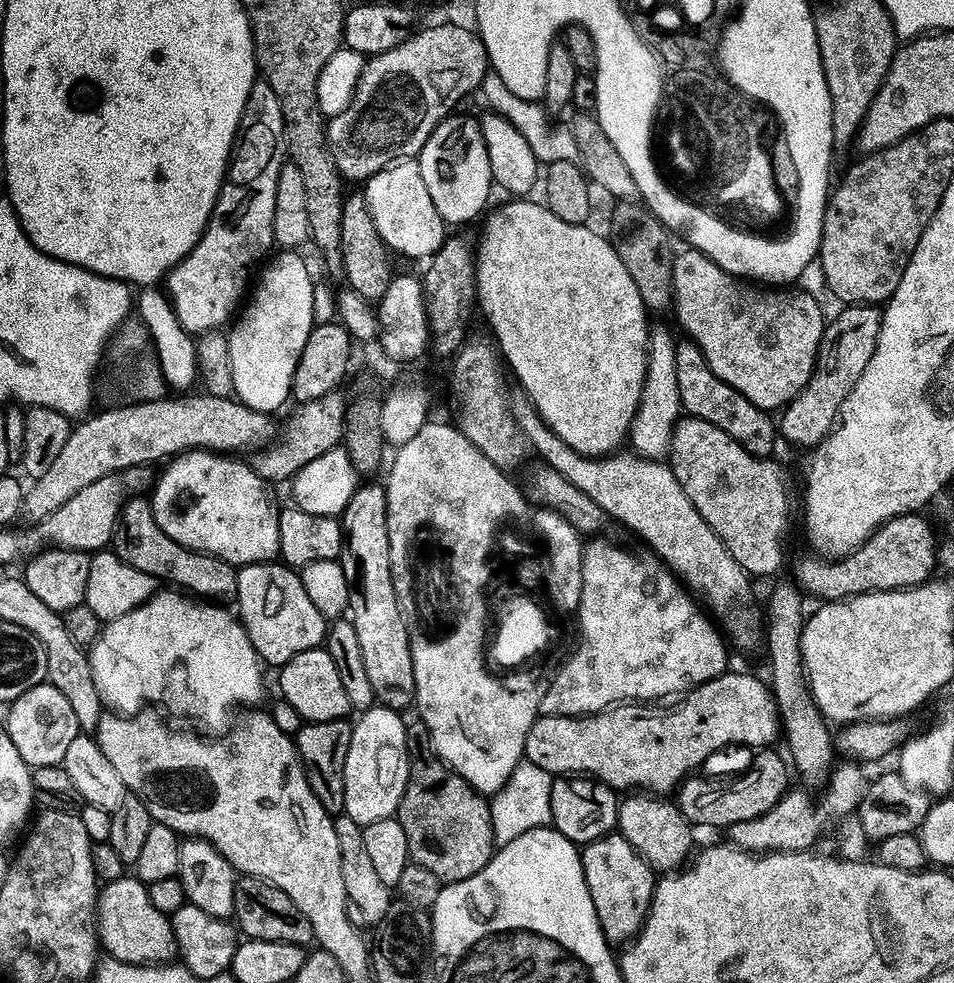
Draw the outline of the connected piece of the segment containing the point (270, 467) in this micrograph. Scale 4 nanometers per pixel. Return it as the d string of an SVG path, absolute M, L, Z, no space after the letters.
M334 391L300 406L300 409L288 420L284 440L271 443L267 450L257 453L255 455L257 457L251 460L250 466L259 474L261 480L271 482L284 478L291 479L302 466L328 453L331 448L337 447L343 441L346 400L340 395L339 391Z

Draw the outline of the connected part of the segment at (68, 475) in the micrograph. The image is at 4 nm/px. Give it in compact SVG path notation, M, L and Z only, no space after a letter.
M192 394L177 395L177 400L163 398L131 402L119 407L108 406L102 410L105 412L98 414L96 412L81 419L73 427L70 438L66 438L66 446L62 446L62 451L59 452L58 459L50 466L50 470L46 470L46 474L35 477L27 485L24 494L23 519L25 521L28 519L29 525L41 524L46 517L54 514L54 510L58 510L58 506L62 506L70 498L74 498L74 494L78 494L78 490L85 489L90 483L96 482L112 472L120 472L128 467L140 465L152 466L155 465L155 460L164 462L189 450L211 450L217 454L236 454L239 453L236 452L239 448L260 450L273 439L273 417L269 413L247 408L232 396L218 398L207 394L190 395Z

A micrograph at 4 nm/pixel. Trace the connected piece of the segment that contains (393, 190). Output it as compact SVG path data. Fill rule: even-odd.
M405 158L389 164L381 172L368 177L363 188L362 195L368 204L370 218L374 218L374 226L389 249L406 256L430 258L444 244L444 219L438 210L434 210L430 190L426 190L426 182L422 182L420 165L415 159Z

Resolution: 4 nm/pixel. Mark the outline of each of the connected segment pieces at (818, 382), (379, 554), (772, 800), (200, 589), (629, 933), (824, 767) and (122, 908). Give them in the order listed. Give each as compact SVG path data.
M850 304L841 309L833 320L831 317L824 325L810 382L789 404L784 405L778 416L779 435L783 439L785 436L790 443L797 444L800 448L808 448L807 450L815 449L836 427L842 406L850 390L854 390L858 378L862 378L862 370L866 370L866 362L870 362L874 354L880 333L882 312L879 307Z
M364 482L357 487L351 502L342 513L345 537L338 561L345 570L349 586L347 611L354 630L358 630L358 642L362 645L362 658L366 662L366 675L370 678L370 686L374 686L377 701L395 710L411 709L416 699L414 662L406 622L402 622L402 610L398 610L392 581L386 526L388 493L383 483L368 483L372 482Z
M760 750L755 753L752 765L741 776L733 780L694 780L688 778L678 788L678 803L682 814L693 825L705 824L708 828L727 830L731 824L750 822L779 803L785 792L789 791L788 768L784 760L774 750Z
M132 498L124 504L120 511L120 522L116 525L114 551L122 562L134 566L134 570L150 574L157 582L169 580L172 583L169 585L189 593L197 592L192 593L197 597L207 598L212 602L232 602L238 594L237 565L174 542L174 538L167 536L158 526L151 503L147 499Z
M609 834L583 845L580 861L594 910L598 914L600 929L609 945L624 946L635 940L648 917L652 895L656 893L658 876L652 865L619 834Z
M792 582L778 585L768 596L766 648L768 644L768 656L772 659L770 689L779 708L783 737L788 738L788 748L792 751L791 763L794 768L796 763L802 779L823 785L834 767L834 732L829 721L818 710L812 691L808 688L808 675L804 673L804 659L800 649L800 635L806 619L803 598L801 589Z
M126 874L114 882L104 884L96 898L96 929L100 931L100 945L109 957L127 964L167 964L177 959L176 939L170 916L150 902L148 885L135 875Z

